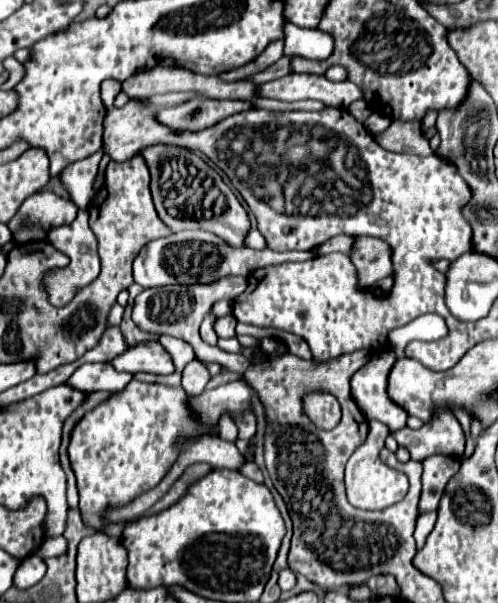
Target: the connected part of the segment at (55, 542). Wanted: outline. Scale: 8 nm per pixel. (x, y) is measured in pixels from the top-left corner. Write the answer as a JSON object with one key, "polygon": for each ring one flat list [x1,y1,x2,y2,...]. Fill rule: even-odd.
{"polygon":[[64,536,45,538,39,548,34,552,42,559,56,557,67,551,67,540]]}

